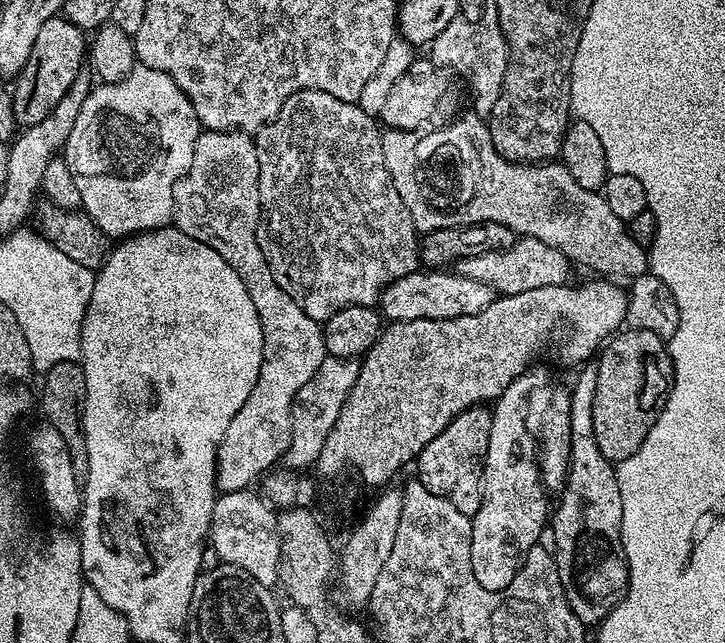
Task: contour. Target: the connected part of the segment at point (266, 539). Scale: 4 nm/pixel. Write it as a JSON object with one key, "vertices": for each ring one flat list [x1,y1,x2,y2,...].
{"vertices":[[255,491,226,492,214,502,210,546,225,564,233,564,250,574,262,586,272,588,280,575,280,539,276,525,277,513,263,495]]}

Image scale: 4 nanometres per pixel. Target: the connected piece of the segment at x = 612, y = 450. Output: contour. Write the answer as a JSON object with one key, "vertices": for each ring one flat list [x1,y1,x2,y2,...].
{"vertices":[[628,328,617,331,603,345,599,356,600,360,595,361,596,385,592,407,594,438,605,458,619,462,630,458,630,454,642,446,668,400,674,375,672,355,668,353,665,337,650,330]]}

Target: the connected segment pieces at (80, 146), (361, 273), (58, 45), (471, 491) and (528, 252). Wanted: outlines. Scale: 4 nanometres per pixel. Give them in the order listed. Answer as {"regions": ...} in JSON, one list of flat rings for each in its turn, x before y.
{"regions":[[[136,66,124,80,112,83,97,83,89,91,86,102,82,102,82,110,78,110,78,122,74,122,74,130,70,130,70,138,62,149,62,158,74,178,74,186,78,186,80,195,80,208,105,232,109,238,127,238,135,236,138,232,153,232,156,228,162,228,173,223,172,207,174,206,174,194,176,183,190,170,190,162,194,162,194,146,199,138,202,125,200,119,194,114,194,106,188,101,188,95,162,70]],[[302,90,290,94,278,110,278,114,268,124,263,124,260,131,255,133,256,153,258,154,258,194,260,195,260,227,256,233,262,246,262,254,266,254,266,262,282,290,302,306,310,318,318,322,328,320,337,312,351,304,375,305,379,301,380,293,384,287,393,284,395,280,404,276,421,263,422,256,418,251,418,229,410,218,410,210,402,202,390,174,386,170,386,162,382,158,382,146,380,145,381,129,377,121,368,113,360,109,359,103,351,104,334,98,332,94,326,94,322,90]],[[60,14,44,22,35,37,34,46,31,47,26,64,15,76,10,88,15,123,29,128,34,126,34,122,42,122,42,118,46,118,46,114,50,114,50,110,54,110,54,106,62,102,66,90,70,90,76,77,81,75,80,66,85,65,85,58,86,32,83,29]],[[487,407,468,408,458,414,436,438,420,451,415,461,415,475,438,498,446,498,450,506,462,510,469,518,475,516,484,493,484,459,490,446,492,413]],[[519,237,514,246,479,252,476,256,465,256,454,264,454,271,459,276,474,278,474,282,486,282,493,293,509,296,522,294,522,290,538,290,542,286,554,286,565,283,569,278,570,261,554,246,546,246,538,238]]]}

